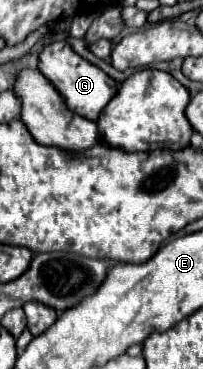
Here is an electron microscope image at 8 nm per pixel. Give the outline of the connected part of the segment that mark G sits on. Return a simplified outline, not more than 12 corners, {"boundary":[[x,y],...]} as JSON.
{"boundary":[[50,41],[38,69],[72,113],[96,121],[116,83],[68,43]]}

